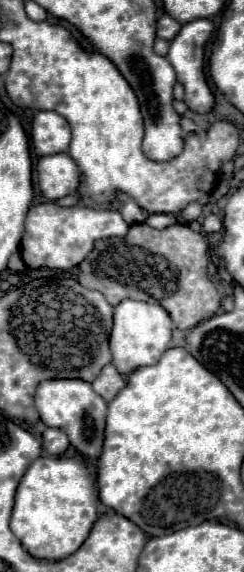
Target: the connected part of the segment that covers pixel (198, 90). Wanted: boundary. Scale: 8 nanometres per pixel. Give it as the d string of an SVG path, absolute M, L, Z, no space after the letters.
M195 19L195 23L185 23L181 27L181 31L177 33L177 37L169 43L169 53L167 53L167 61L173 65L175 73L177 73L177 81L183 83L185 87L185 105L195 111L195 113L207 113L211 111L215 99L209 91L209 85L205 83L205 75L203 75L203 47L209 39L213 31L213 23L209 19Z

